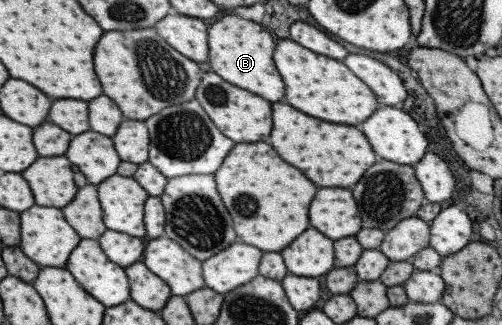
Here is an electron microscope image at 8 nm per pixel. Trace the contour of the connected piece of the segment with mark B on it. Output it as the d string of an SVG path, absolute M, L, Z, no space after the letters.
M224 16L208 28L208 64L214 74L218 74L228 84L234 84L242 90L254 92L270 102L276 102L284 94L282 80L272 64L274 40L272 36L256 22Z

